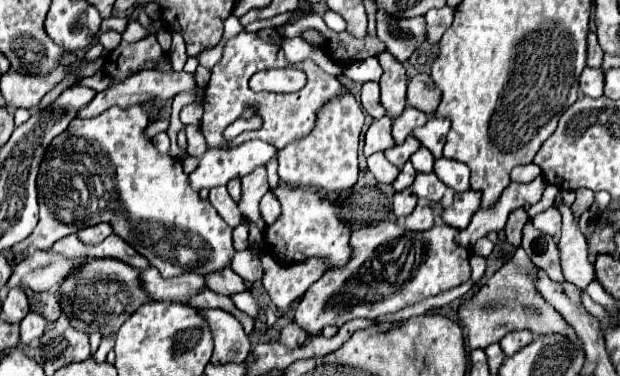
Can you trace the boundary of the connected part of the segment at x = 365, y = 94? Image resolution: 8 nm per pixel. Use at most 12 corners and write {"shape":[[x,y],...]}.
{"shape":[[377,82],[363,84],[361,104],[375,120],[385,116]]}

